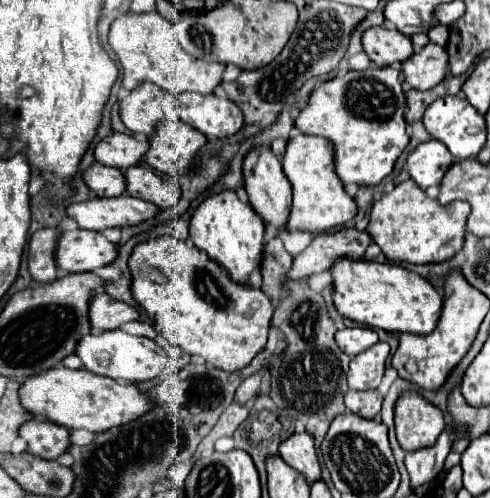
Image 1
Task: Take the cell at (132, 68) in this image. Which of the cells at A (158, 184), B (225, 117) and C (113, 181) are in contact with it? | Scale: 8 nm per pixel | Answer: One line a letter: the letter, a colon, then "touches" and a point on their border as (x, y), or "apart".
A: apart
B: touches (195, 91)
C: apart

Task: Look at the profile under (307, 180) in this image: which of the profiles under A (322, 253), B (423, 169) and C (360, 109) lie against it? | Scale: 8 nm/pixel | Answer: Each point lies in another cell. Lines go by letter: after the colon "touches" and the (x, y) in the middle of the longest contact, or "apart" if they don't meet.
A: touches (328, 230)
B: apart
C: touches (332, 153)

